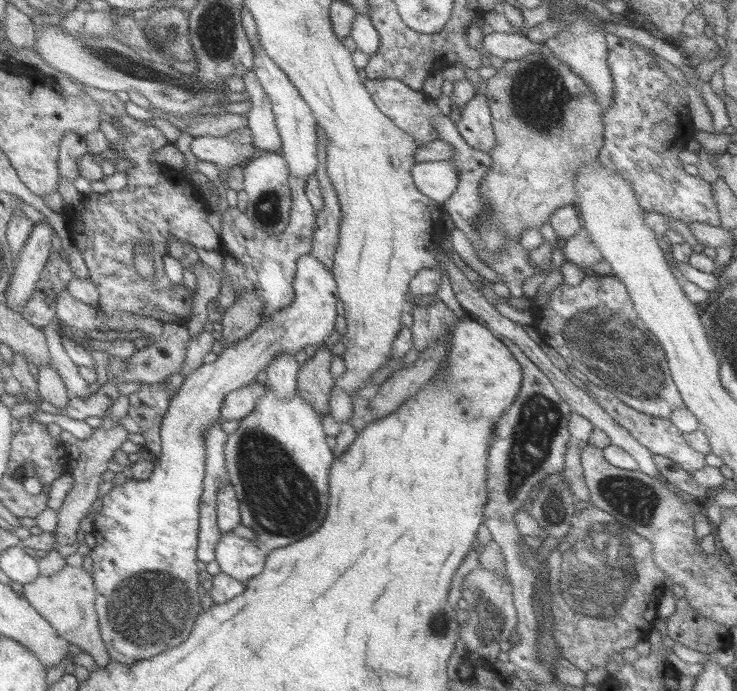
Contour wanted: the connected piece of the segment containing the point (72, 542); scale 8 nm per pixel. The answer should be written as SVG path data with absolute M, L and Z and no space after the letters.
M105 416L98 428L92 429L90 437L84 440L78 440L75 443L78 447L79 455L76 469L71 471L74 482L70 486L68 495L66 495L63 504L57 510L58 524L53 532L56 540L54 548L67 558L77 552L80 542L80 522L90 512L92 504L100 495L98 494L98 486L103 482L102 474L108 470L108 461L113 459L113 454L120 450L123 442L128 440L128 433L125 431L117 417Z

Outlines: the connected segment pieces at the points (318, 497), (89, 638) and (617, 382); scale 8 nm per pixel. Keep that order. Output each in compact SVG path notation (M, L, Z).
M266 383L261 398L240 425L230 433L224 445L226 476L234 487L240 508L240 524L256 533L254 544L267 552L288 546L308 536L322 524L328 510L328 471L335 459L334 451L326 443L326 433L316 409L298 394L285 400L278 399Z
M66 564L52 576L38 575L34 581L23 584L24 599L64 638L81 651L89 654L98 668L106 668L110 662L108 651L100 635L100 624L95 612L96 590L94 580L82 566Z
M586 272L586 277L584 277L582 282L578 283L578 285L570 286L564 282L561 283L550 292L550 297L548 297L544 305L533 305L533 307L531 307L531 311L533 313L534 320L528 329L538 339L538 341L546 349L560 352L561 356L564 356L564 350L568 350L568 356L566 356L565 360L570 358L570 362L578 360L580 364L584 364L584 366L586 366L592 374L596 374L596 376L604 382L605 389L616 395L616 397L618 397L624 404L628 404L628 406L631 406L631 408L634 408L641 414L657 418L669 418L673 414L674 410L677 410L677 408L684 408L685 405L683 404L683 400L681 399L680 393L672 380L664 351L658 344L656 338L654 338L654 335L644 326L644 324L642 324L642 320L638 318L637 312L633 307L633 302L627 292L627 288L624 286L623 282L620 282L620 279L614 278L612 275L600 276Z

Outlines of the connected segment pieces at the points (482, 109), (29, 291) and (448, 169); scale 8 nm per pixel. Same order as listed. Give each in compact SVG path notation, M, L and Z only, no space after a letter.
M481 91L474 95L462 109L457 130L462 139L473 149L490 153L495 144L489 102Z
M48 221L36 223L32 227L24 249L16 261L11 282L5 291L5 302L10 308L20 311L34 294L36 283L52 252L54 232Z
M447 160L416 163L410 170L414 186L434 203L444 203L457 186L457 174Z

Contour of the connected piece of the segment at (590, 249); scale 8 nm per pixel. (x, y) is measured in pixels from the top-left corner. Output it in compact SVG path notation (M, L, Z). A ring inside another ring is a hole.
M582 227L574 236L561 242L564 251L564 259L575 266L587 270L594 264L603 261L601 252L594 246L590 240L590 235Z

